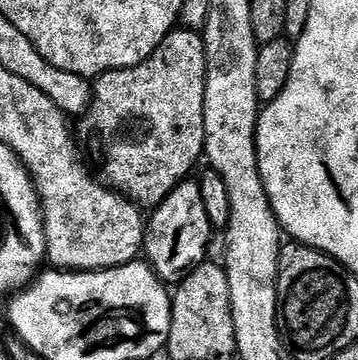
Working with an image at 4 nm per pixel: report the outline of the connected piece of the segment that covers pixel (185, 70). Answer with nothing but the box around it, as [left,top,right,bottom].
[87,28,205,208]

